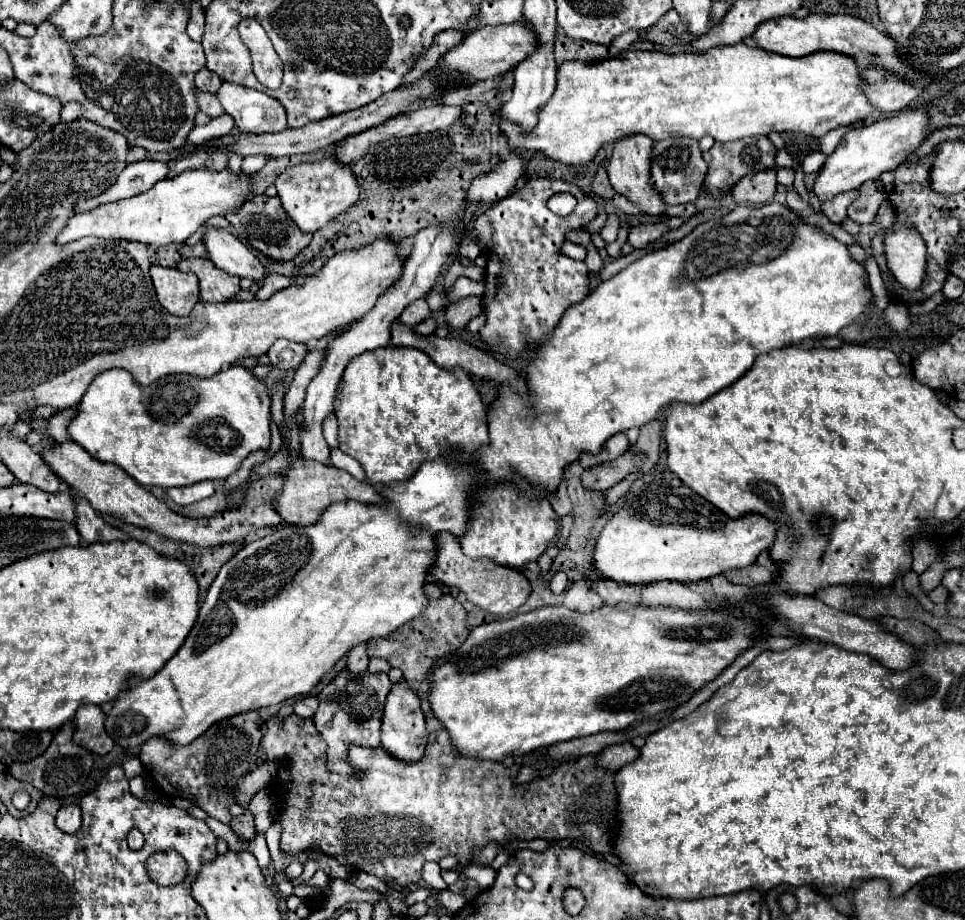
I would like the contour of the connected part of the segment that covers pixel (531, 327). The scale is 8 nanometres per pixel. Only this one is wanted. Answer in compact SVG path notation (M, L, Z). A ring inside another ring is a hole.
M530 177L512 195L494 203L480 217L476 217L472 231L474 231L474 239L480 247L480 253L486 257L486 287L484 287L484 295L482 295L486 323L480 329L480 337L486 343L488 353L516 359L516 357L532 351L534 347L540 345L542 337L552 335L552 331L560 323L564 311L570 305L580 303L590 293L590 279L588 279L586 263L566 257L560 249L562 249L562 243L566 241L566 233L582 229L596 215L598 215L598 203L590 195L586 195L578 185L548 179L548 177ZM562 191L568 191L578 199L576 209L566 217L560 217L546 207L548 199Z

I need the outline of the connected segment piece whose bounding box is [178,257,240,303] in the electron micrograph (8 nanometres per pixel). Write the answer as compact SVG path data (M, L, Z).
M188 257L178 263L180 271L190 271L200 281L200 299L208 303L218 301L230 301L240 291L240 279L234 275L228 275L226 271L220 271L210 259L202 257Z

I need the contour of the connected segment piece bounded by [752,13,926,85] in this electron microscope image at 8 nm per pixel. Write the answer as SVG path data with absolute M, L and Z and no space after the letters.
M810 13L804 19L798 17L782 17L782 19L768 19L764 23L760 23L760 27L756 27L754 35L752 35L752 45L764 49L764 51L772 51L772 53L780 53L786 57L804 57L816 51L838 51L838 53L846 53L850 57L854 57L858 61L858 65L864 69L872 63L872 57L876 57L876 63L882 65L884 69L902 75L906 79L910 79L916 85L924 85L924 75L914 71L910 65L902 63L896 57L896 43L886 35L880 33L874 25L852 17L852 15L818 15L818 13Z

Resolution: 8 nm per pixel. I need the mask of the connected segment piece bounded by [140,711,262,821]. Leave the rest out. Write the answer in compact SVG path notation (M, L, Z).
M248 711L214 723L190 745L174 745L166 737L156 735L140 747L140 761L164 793L168 793L166 787L170 787L172 795L196 801L210 817L232 821L228 805L234 803L234 799L228 789L234 787L242 775L252 771L260 759L260 737L260 717L256 711Z

